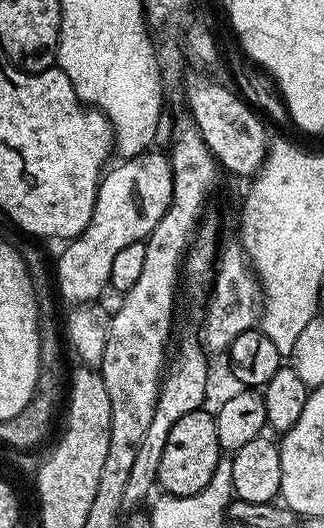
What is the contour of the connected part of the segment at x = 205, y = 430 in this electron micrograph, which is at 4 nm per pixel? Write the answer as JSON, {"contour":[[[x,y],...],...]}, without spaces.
{"contour":[[[208,410],[192,411],[180,421],[175,421],[171,434],[167,437],[167,446],[163,449],[163,461],[159,461],[160,490],[166,495],[191,497],[202,491],[217,472],[217,462],[223,451],[217,444],[217,425]]]}

